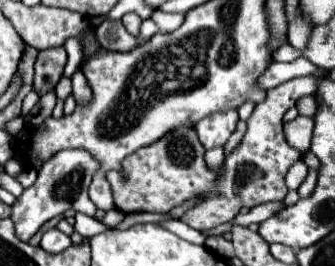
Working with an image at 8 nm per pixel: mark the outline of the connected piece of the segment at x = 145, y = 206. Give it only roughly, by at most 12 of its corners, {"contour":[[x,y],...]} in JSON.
{"contour":[[317,77],[267,91],[219,171],[195,127],[107,173],[121,213],[169,213],[205,231],[241,207],[283,201],[303,157],[283,115]]}

